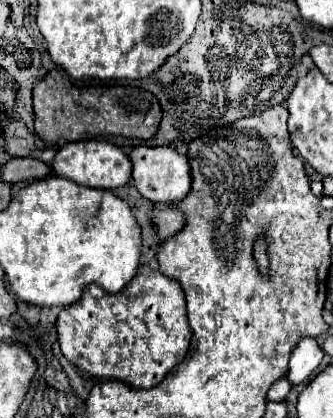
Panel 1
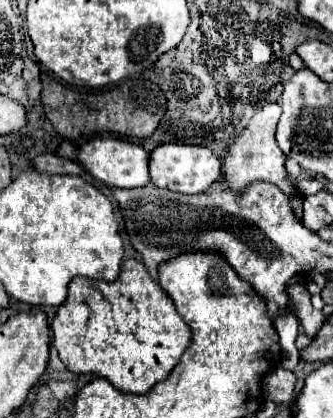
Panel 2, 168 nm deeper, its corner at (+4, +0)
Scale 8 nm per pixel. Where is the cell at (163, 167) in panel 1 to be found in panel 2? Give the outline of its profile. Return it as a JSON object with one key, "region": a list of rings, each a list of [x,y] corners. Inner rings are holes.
{"region":[[[163,143],[155,147],[149,155],[149,177],[151,177],[151,185],[155,187],[163,187],[185,195],[195,195],[195,193],[203,193],[221,177],[221,161],[207,147]]]}

